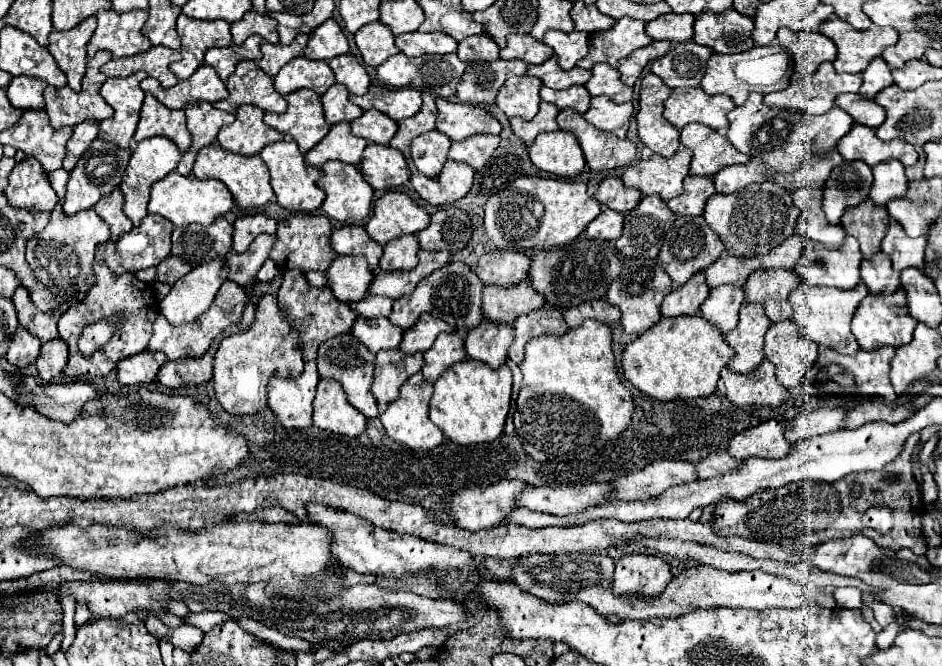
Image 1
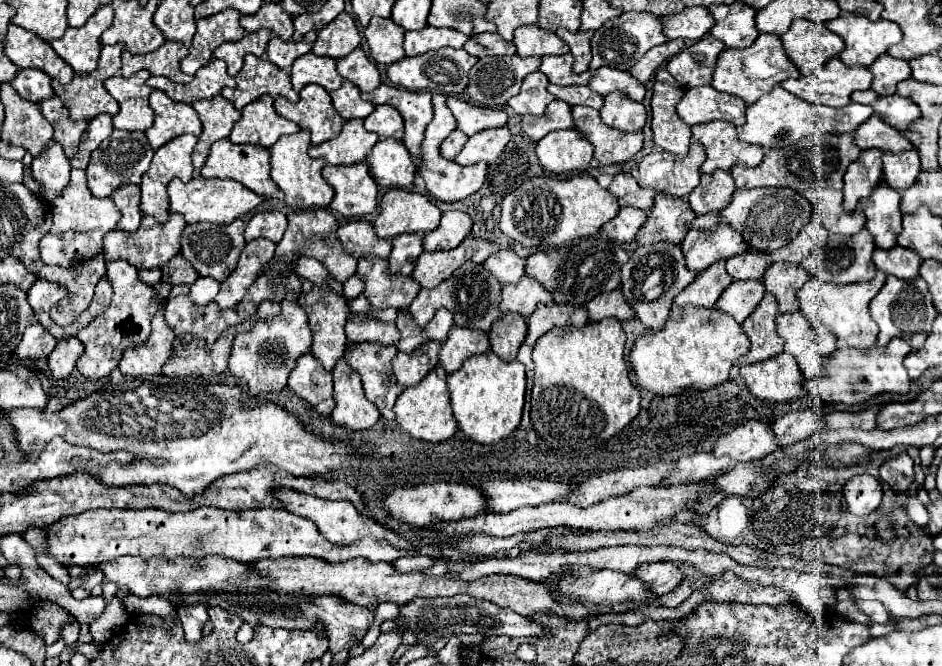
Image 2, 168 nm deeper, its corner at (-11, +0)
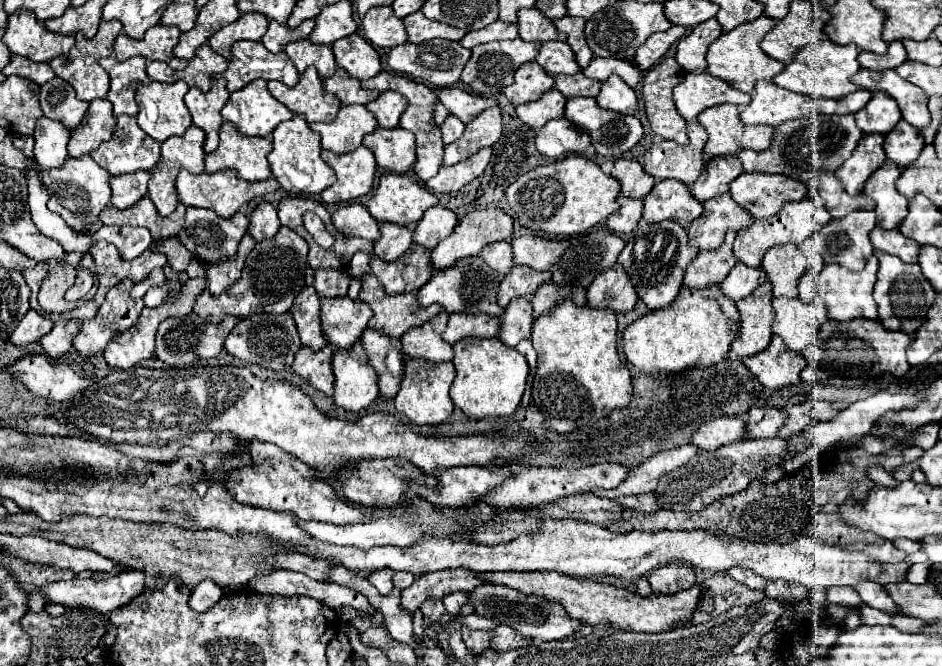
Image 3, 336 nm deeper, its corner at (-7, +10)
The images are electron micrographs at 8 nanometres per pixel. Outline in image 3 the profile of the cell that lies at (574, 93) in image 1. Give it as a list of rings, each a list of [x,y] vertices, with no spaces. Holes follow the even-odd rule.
[[[577,72],[573,76],[555,74],[553,78],[555,78],[555,88],[567,98],[573,98],[573,96],[597,96],[599,88],[601,88],[601,82],[583,76],[583,72]]]

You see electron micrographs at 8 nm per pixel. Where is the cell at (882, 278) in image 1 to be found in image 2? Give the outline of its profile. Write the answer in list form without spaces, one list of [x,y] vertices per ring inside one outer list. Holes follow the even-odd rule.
[[[893,246],[891,250],[875,250],[873,262],[875,262],[877,270],[881,270],[889,276],[903,278],[903,280],[915,278],[919,274],[919,266],[921,266],[921,258],[903,246]]]

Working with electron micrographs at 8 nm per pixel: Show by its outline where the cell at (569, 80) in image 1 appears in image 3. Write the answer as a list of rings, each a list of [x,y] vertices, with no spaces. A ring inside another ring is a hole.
[[[543,42],[535,62],[543,66],[547,74],[575,74],[581,70],[567,42]]]

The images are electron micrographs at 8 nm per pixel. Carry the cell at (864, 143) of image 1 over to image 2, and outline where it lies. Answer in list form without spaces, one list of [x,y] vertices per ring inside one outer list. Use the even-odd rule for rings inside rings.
[[[873,114],[867,122],[863,122],[853,132],[853,138],[861,150],[879,148],[881,152],[895,152],[895,154],[905,152],[905,150],[915,150],[915,146],[909,140],[905,140],[899,134],[899,130],[885,124],[877,114]]]

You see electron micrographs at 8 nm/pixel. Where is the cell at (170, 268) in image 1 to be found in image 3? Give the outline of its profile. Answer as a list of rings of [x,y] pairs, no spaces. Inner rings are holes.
[[[167,238],[163,248],[165,248],[165,256],[175,272],[183,272],[193,258],[191,252],[185,250],[185,246],[179,242],[179,238]]]

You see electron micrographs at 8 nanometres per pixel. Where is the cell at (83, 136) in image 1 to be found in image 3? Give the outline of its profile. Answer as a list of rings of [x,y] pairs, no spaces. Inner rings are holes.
[[[93,100],[81,124],[73,130],[69,140],[69,156],[79,158],[97,150],[101,142],[111,138],[115,132],[117,118],[113,116],[113,106],[109,100]]]

